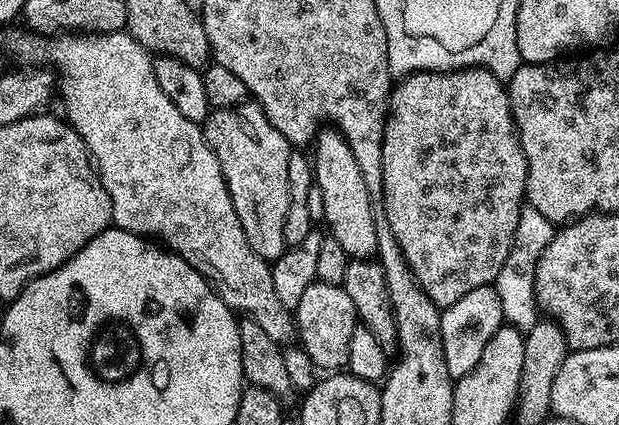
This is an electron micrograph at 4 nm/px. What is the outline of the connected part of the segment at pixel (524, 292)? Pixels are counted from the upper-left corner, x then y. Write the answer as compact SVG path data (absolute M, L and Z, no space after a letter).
M529 206L523 207L520 222L516 222L514 245L512 250L508 250L508 258L504 258L504 266L500 266L500 274L494 279L492 285L500 298L503 321L513 324L523 334L532 330L532 326L536 326L536 322L540 319L536 286L538 264L542 261L542 252L548 250L555 231L555 224L548 218L544 218L540 210Z

